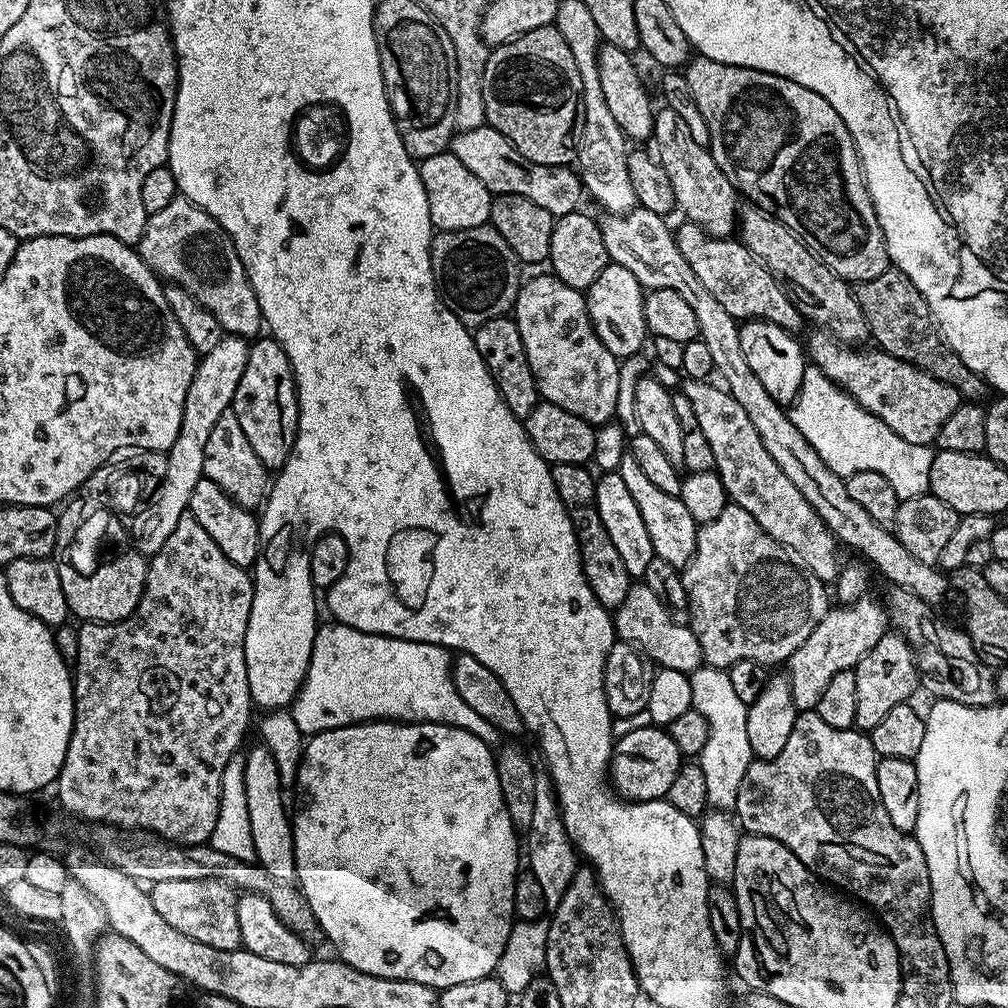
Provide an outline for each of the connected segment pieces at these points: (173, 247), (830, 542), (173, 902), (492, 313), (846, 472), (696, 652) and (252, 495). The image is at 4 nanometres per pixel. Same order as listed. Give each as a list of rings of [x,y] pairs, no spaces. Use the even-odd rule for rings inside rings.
[[[178,194],[174,202],[149,215],[138,241],[138,251],[146,266],[150,266],[161,281],[177,284],[210,310],[227,335],[245,338],[261,335],[260,307],[250,286],[248,271],[242,258],[238,258],[236,244],[229,238],[228,231],[206,210]]]
[[[689,379],[683,383],[682,395],[688,399],[690,406],[694,406],[694,418],[698,418],[698,426],[702,434],[706,434],[706,442],[710,442],[716,463],[714,471],[720,476],[729,501],[742,506],[742,510],[746,510],[746,514],[750,514],[750,518],[754,518],[754,522],[758,522],[758,526],[762,526],[762,530],[770,534],[774,542],[793,552],[797,560],[804,563],[819,580],[835,581],[842,567],[842,561],[836,557],[836,537],[810,506],[810,502],[802,498],[798,486],[794,486],[794,482],[782,474],[782,466],[770,458],[746,410],[742,410],[727,388],[719,383],[716,385],[708,380]]]
[[[187,880],[158,882],[151,885],[150,895],[154,910],[158,910],[158,914],[181,934],[206,942],[206,946],[214,946],[214,950],[238,950],[242,947],[238,930],[237,889],[217,880]]]
[[[491,223],[474,226],[470,230],[437,231],[427,245],[426,254],[432,263],[441,300],[468,329],[474,330],[482,322],[490,322],[490,318],[507,316],[515,309],[516,295],[519,294],[522,283],[522,265],[514,250],[506,246],[506,238],[502,238],[502,234],[498,234],[498,230]]]
[[[805,367],[800,393],[790,405],[790,415],[802,438],[814,446],[818,458],[822,458],[834,474],[847,478],[859,472],[877,472],[894,486],[894,494],[898,494],[901,500],[928,492],[933,449],[927,444],[898,438],[886,422],[870,414],[870,410],[863,408],[821,368]]]
[[[642,582],[633,583],[626,598],[622,598],[622,606],[614,609],[614,623],[617,637],[644,653],[653,665],[691,674],[704,664],[702,646],[698,646],[698,638],[692,633],[691,627],[674,622],[666,606],[658,602],[654,590]]]
[[[226,411],[218,422],[214,422],[214,430],[210,430],[210,438],[206,438],[206,454],[202,458],[204,479],[214,482],[238,506],[256,510],[265,503],[270,491],[270,472],[264,463],[254,454],[242,425],[232,411]]]

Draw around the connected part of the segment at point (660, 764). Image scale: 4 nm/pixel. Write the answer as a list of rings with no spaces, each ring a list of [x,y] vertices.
[[[660,726],[647,727],[630,729],[612,745],[610,784],[615,795],[628,802],[665,799],[682,763],[672,735]]]

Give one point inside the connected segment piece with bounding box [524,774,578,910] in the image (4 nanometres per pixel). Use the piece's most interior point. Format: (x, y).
(551, 854)

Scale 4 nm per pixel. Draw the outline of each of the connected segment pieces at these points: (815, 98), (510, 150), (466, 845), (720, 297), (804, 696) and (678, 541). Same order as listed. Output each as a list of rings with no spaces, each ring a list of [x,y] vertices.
[[[699,54],[689,59],[683,74],[690,82],[690,94],[694,94],[702,118],[706,118],[714,162],[741,197],[749,196],[755,207],[781,220],[818,259],[846,281],[878,278],[890,267],[884,231],[866,186],[856,143],[850,130],[846,130],[846,122],[838,118],[838,110],[822,94],[766,70],[714,62]]]
[[[487,123],[474,130],[457,131],[456,135],[452,137],[450,151],[454,154],[454,158],[459,158],[482,181],[482,186],[486,186],[486,190],[490,190],[496,196],[522,194],[522,198],[530,198],[530,202],[542,206],[542,210],[550,210],[553,218],[565,216],[581,207],[582,181],[575,167],[567,164],[535,164],[530,162],[502,133],[488,127]]]
[[[370,720],[370,721],[368,721],[368,723],[367,723],[367,724],[351,724],[351,725],[350,725],[350,726],[342,726],[342,727],[341,727],[341,728],[335,728],[335,729],[334,729],[334,730],[326,730],[326,731],[325,731],[325,732],[317,732],[317,733],[316,733],[316,735],[315,735],[315,736],[310,736],[310,737],[307,737],[307,740],[306,740],[306,743],[305,743],[305,746],[304,746],[304,753],[303,753],[303,754],[302,754],[302,758],[301,758],[301,759],[300,759],[300,769],[299,769],[299,770],[298,770],[298,774],[297,774],[297,775],[296,775],[296,782],[295,782],[295,787],[296,787],[296,788],[297,788],[297,789],[299,789],[299,788],[300,788],[300,809],[298,809],[298,810],[297,810],[297,812],[294,812],[294,815],[293,815],[293,816],[292,816],[292,817],[291,817],[291,821],[292,821],[292,837],[293,837],[293,838],[294,838],[294,858],[295,858],[295,859],[296,859],[296,880],[297,880],[297,881],[298,881],[298,887],[299,887],[299,889],[300,889],[300,891],[301,891],[301,892],[303,892],[303,893],[304,893],[304,897],[305,897],[305,898],[306,898],[306,902],[310,902],[310,910],[314,910],[314,918],[315,918],[315,919],[316,919],[316,920],[317,920],[317,922],[319,922],[319,924],[320,924],[320,931],[321,931],[321,933],[323,933],[323,935],[324,935],[324,936],[325,936],[325,937],[326,937],[326,936],[327,936],[327,935],[328,935],[328,940],[329,940],[329,942],[330,942],[330,943],[332,943],[332,944],[333,944],[333,946],[334,946],[334,947],[336,947],[336,952],[335,952],[335,955],[336,955],[336,956],[337,956],[337,957],[339,957],[339,959],[341,959],[341,960],[343,960],[343,961],[344,961],[344,963],[346,963],[346,964],[349,964],[349,965],[350,965],[350,966],[354,966],[354,967],[355,967],[355,968],[357,968],[357,969],[358,969],[358,970],[362,970],[362,971],[363,971],[363,972],[365,972],[365,973],[366,973],[366,974],[374,974],[374,975],[375,975],[375,976],[381,976],[381,977],[382,977],[382,978],[402,978],[402,979],[403,979],[403,980],[409,980],[409,981],[410,981],[410,982],[418,982],[418,983],[422,983],[422,984],[425,984],[425,985],[426,985],[426,986],[428,986],[428,987],[430,987],[430,988],[434,988],[434,989],[437,989],[437,990],[443,990],[443,989],[446,989],[446,988],[449,988],[449,987],[450,987],[450,986],[458,986],[458,982],[474,982],[474,981],[475,981],[475,980],[481,980],[481,978],[482,978],[482,977],[483,977],[483,976],[490,976],[490,975],[493,975],[493,973],[495,973],[495,971],[496,971],[496,967],[497,967],[497,966],[498,966],[498,962],[499,962],[499,961],[500,961],[500,959],[501,959],[501,958],[502,958],[502,950],[503,950],[503,949],[504,949],[504,947],[505,947],[505,946],[506,946],[506,942],[507,942],[507,941],[508,941],[508,939],[509,939],[509,938],[510,938],[510,930],[511,930],[511,929],[512,929],[512,925],[513,925],[513,923],[514,923],[514,886],[515,886],[515,885],[516,885],[516,877],[517,877],[517,875],[518,875],[518,869],[519,869],[519,868],[520,868],[520,867],[521,867],[521,865],[520,865],[520,866],[519,866],[519,864],[520,864],[520,862],[521,862],[521,864],[522,864],[522,844],[521,844],[521,841],[520,841],[520,840],[519,840],[519,842],[518,842],[518,841],[516,841],[516,836],[518,836],[518,829],[516,829],[516,827],[514,827],[514,826],[513,826],[513,824],[512,824],[512,819],[511,819],[511,818],[510,818],[510,810],[506,810],[506,802],[505,802],[505,801],[504,801],[504,799],[503,799],[503,798],[502,798],[502,786],[501,786],[501,785],[500,785],[500,783],[499,783],[499,782],[498,782],[498,770],[497,770],[497,769],[496,769],[496,758],[495,758],[495,755],[494,755],[494,752],[493,752],[493,749],[492,749],[492,748],[491,748],[491,747],[490,747],[490,745],[489,745],[489,744],[487,744],[487,743],[486,743],[486,742],[482,742],[482,738],[478,738],[478,737],[477,737],[477,736],[475,736],[475,735],[474,735],[474,734],[470,734],[470,730],[462,730],[462,729],[461,729],[461,728],[455,728],[455,727],[454,727],[454,726],[450,726],[450,725],[449,725],[449,724],[409,724],[409,723],[407,723],[407,722],[397,722],[397,721],[395,721],[395,720]]]
[[[681,223],[674,235],[678,250],[682,250],[682,258],[690,265],[690,270],[698,277],[698,282],[714,294],[714,299],[722,305],[738,322],[749,318],[774,322],[774,326],[782,326],[788,332],[799,333],[802,317],[789,298],[788,293],[766,270],[766,266],[739,239],[726,236],[711,236],[702,230],[702,226]]]
[[[867,595],[863,596],[861,600],[855,600],[851,606],[833,607],[824,615],[822,622],[818,622],[818,626],[814,626],[814,634],[810,634],[810,638],[806,638],[806,642],[802,642],[802,646],[798,646],[798,650],[794,650],[794,654],[786,661],[786,668],[788,668],[786,675],[790,682],[794,706],[800,712],[813,711],[818,706],[818,698],[822,698],[822,694],[826,691],[830,678],[834,678],[834,674],[842,674],[855,669],[857,662],[875,646],[878,638],[884,636],[890,624],[886,608],[881,601],[879,604],[878,601],[872,599],[871,595]]]
[[[625,454],[622,458],[618,471],[622,482],[626,482],[634,503],[638,505],[638,511],[642,513],[642,522],[646,522],[646,531],[650,534],[650,542],[656,551],[655,556],[662,558],[662,562],[670,562],[670,566],[683,570],[696,549],[698,525],[690,510],[686,510],[679,496],[665,494],[664,491],[658,490],[658,486],[653,486],[630,454]]]

